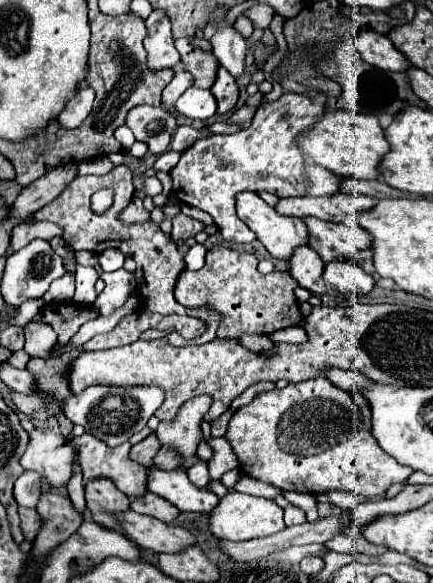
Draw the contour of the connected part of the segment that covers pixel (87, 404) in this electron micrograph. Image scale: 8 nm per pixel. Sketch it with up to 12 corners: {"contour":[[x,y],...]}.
{"contour":[[89,386],[63,414],[109,446],[163,404],[159,386]]}

